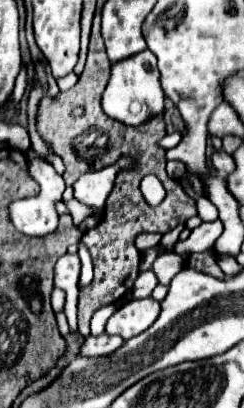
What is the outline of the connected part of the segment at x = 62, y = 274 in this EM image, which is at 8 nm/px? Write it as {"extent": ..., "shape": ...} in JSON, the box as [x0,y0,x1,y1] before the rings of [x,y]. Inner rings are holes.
{"extent":[55,255,81,333],"shape":[[[63,255],[55,265],[55,287],[67,293],[67,309],[65,315],[69,319],[69,327],[77,333],[77,293],[79,293],[79,273],[81,261],[79,255]]]}

